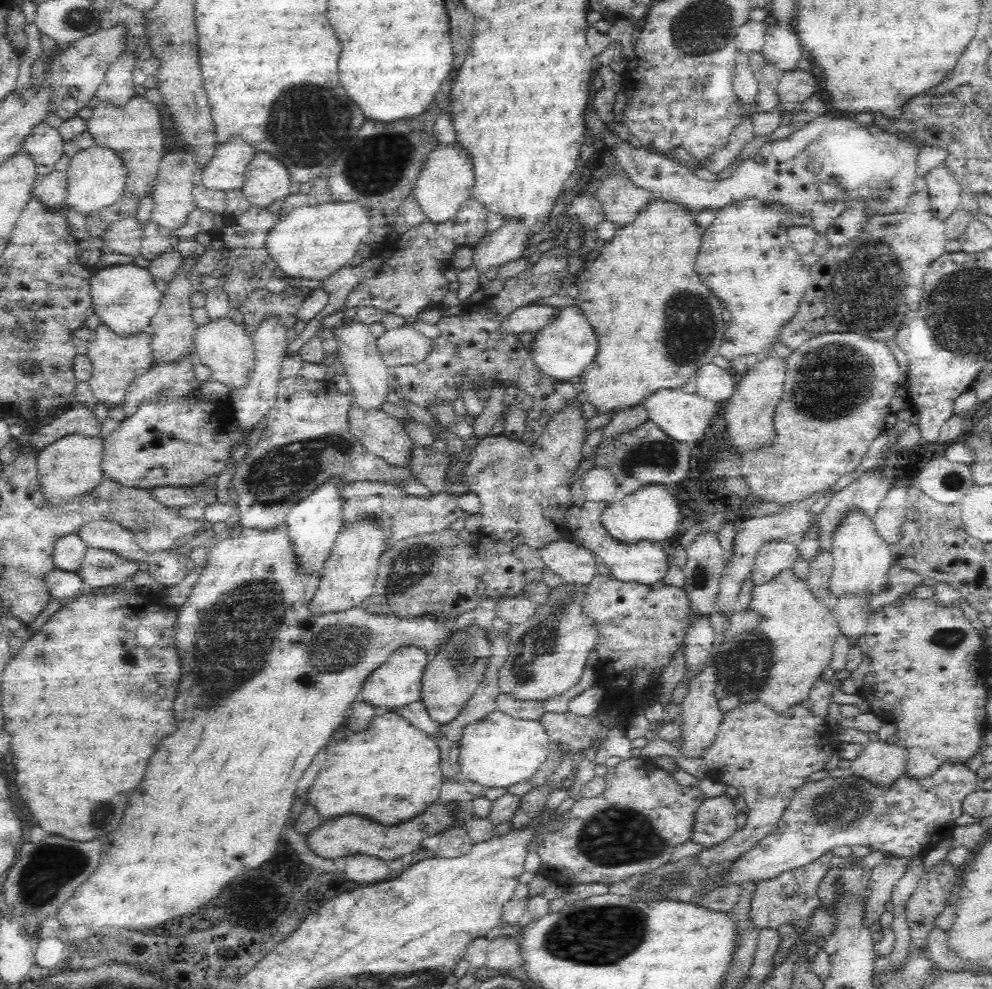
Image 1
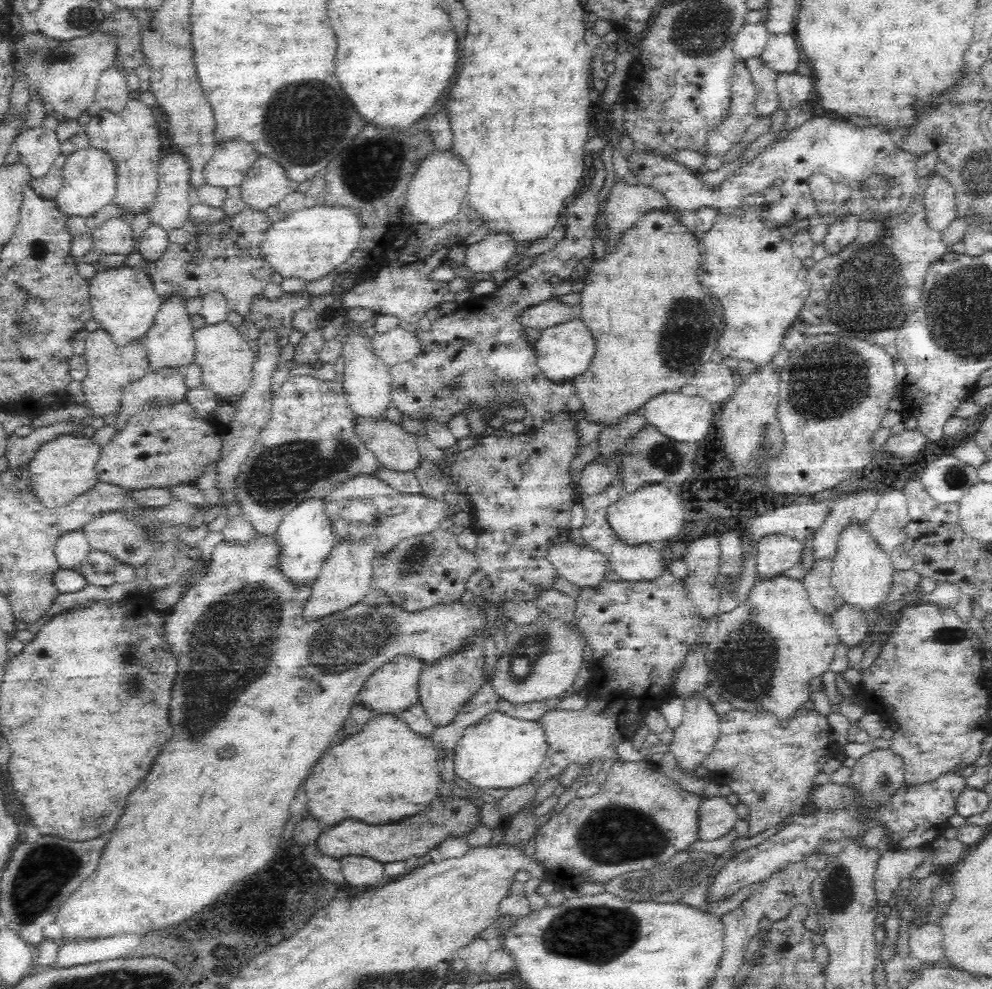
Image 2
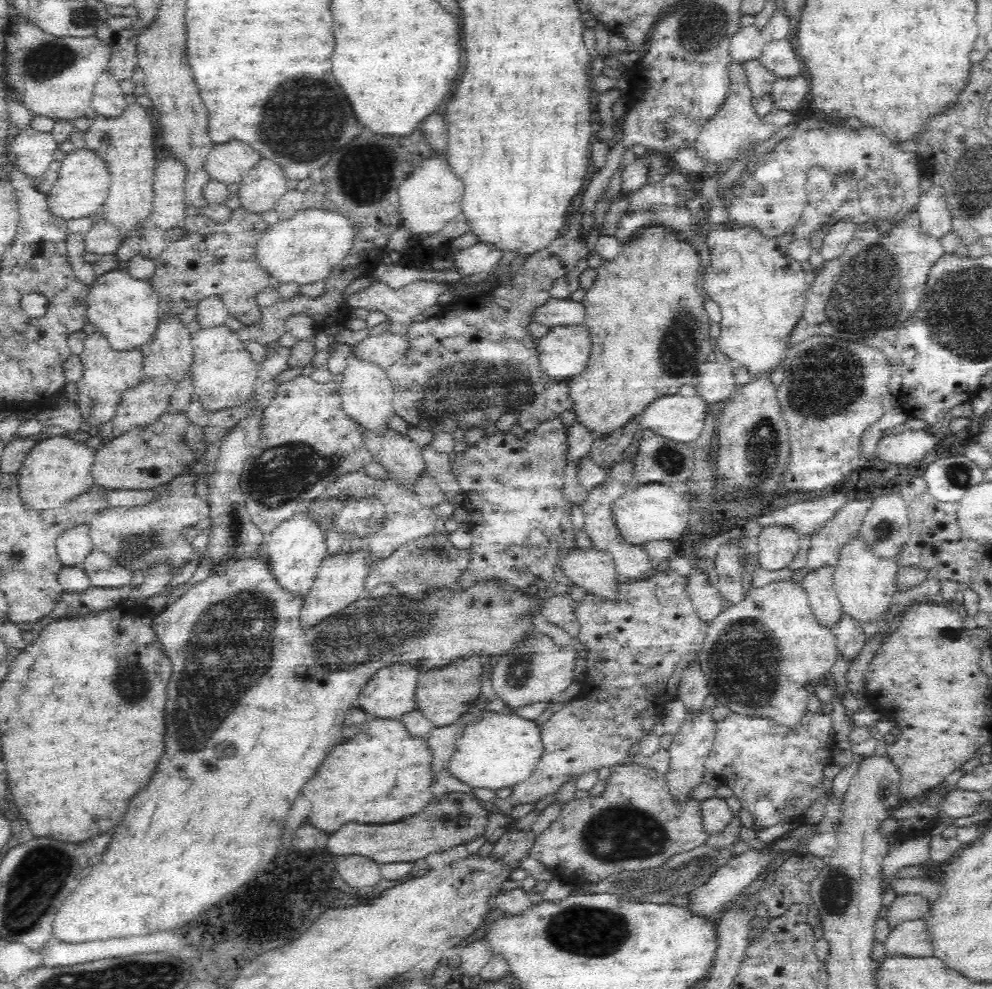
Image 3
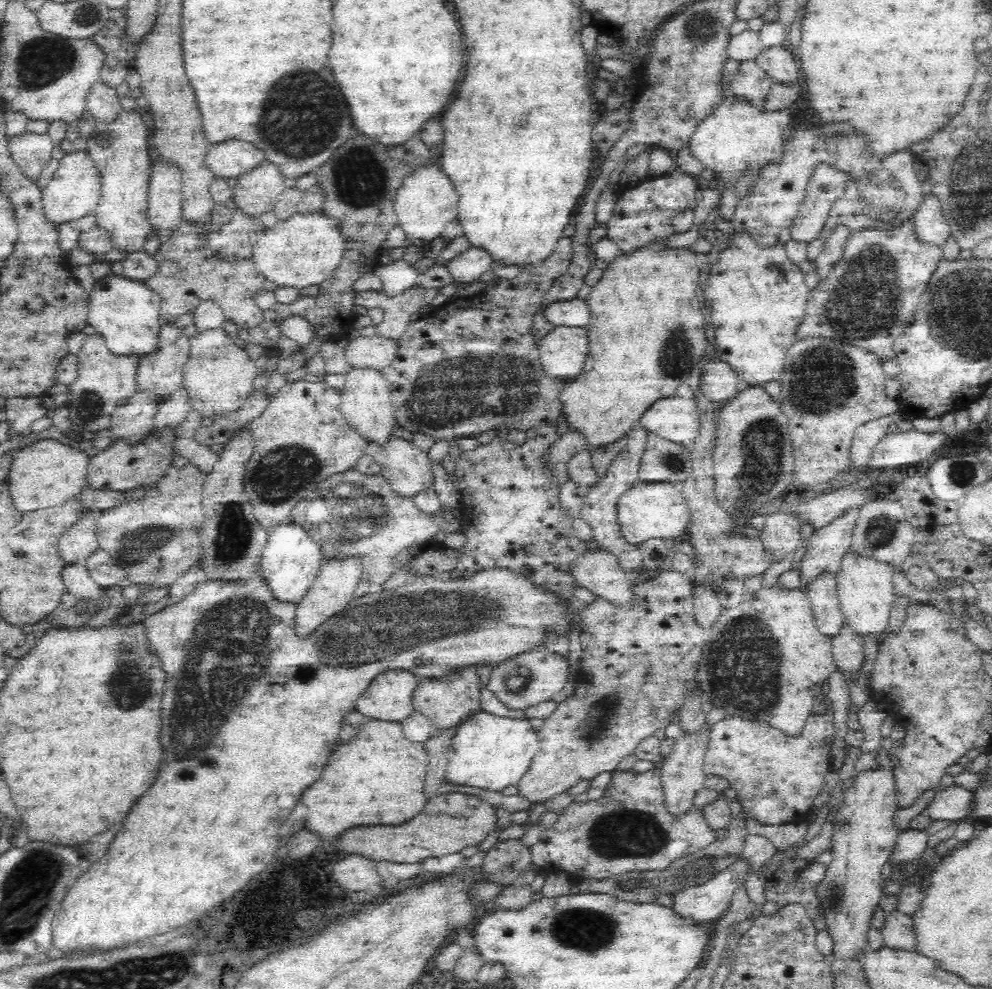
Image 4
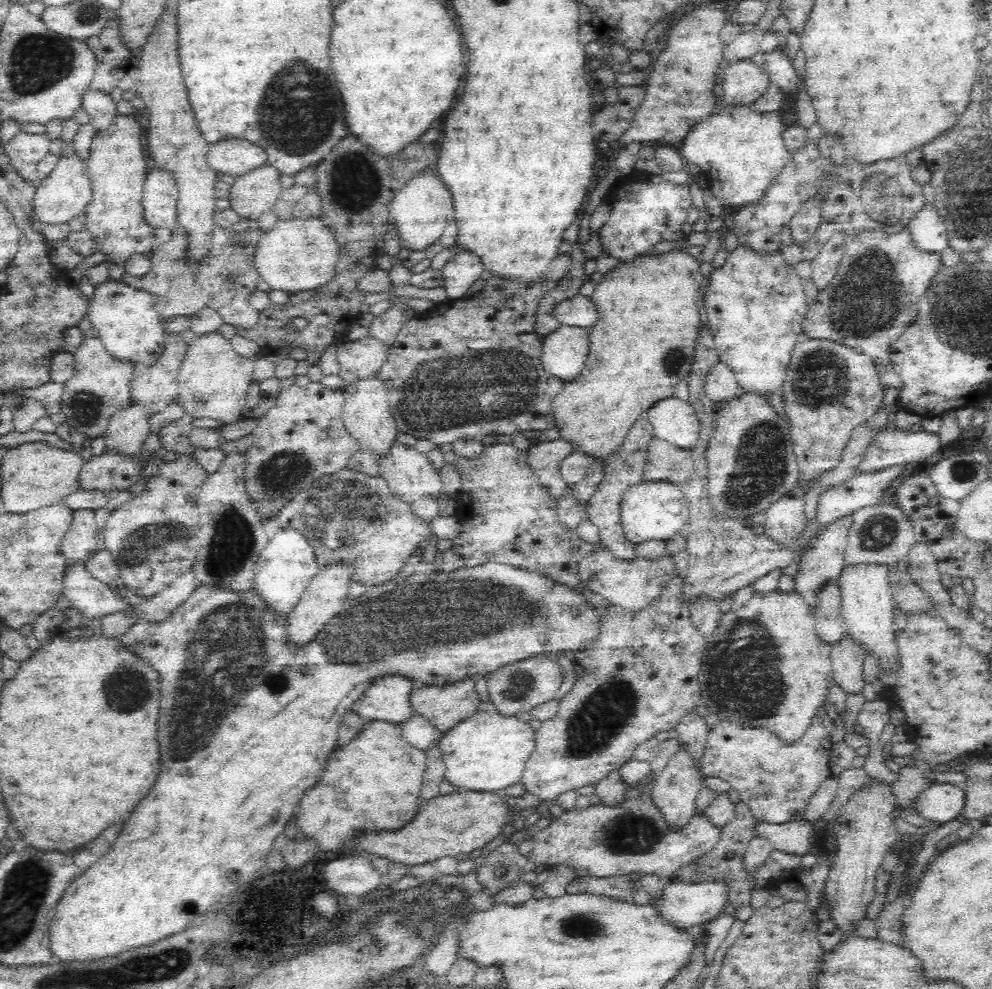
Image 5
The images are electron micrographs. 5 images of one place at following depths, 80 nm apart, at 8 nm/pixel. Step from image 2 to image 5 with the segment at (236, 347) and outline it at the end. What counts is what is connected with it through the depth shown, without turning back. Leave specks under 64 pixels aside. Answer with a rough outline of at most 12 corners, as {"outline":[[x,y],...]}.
{"outline":[[217,332],[187,345],[177,402],[197,423],[242,419],[254,362]]}

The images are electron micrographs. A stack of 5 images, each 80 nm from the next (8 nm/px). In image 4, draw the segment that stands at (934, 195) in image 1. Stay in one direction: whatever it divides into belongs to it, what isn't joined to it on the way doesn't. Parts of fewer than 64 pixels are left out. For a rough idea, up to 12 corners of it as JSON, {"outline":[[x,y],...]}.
{"outline":[[936,196],[912,215],[920,243],[941,248],[951,236]]}

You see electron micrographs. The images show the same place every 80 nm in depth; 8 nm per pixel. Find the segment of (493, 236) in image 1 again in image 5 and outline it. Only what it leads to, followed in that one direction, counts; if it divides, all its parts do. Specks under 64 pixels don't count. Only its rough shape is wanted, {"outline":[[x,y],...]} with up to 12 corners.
{"outline":[[457,251],[440,269],[446,298],[466,297],[483,266],[475,254]]}

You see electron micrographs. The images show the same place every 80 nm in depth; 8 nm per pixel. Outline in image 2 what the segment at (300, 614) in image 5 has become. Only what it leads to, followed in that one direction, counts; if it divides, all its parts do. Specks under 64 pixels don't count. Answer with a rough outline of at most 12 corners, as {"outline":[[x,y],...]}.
{"outline":[[376,543],[340,544],[310,586],[303,619],[356,606],[372,589]]}

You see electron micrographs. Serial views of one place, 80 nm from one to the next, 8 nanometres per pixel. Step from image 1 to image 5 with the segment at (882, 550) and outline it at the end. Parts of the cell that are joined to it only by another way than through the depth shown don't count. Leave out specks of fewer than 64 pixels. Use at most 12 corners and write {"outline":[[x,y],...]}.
{"outline":[[884,564],[837,581],[847,638],[879,672],[900,674]]}

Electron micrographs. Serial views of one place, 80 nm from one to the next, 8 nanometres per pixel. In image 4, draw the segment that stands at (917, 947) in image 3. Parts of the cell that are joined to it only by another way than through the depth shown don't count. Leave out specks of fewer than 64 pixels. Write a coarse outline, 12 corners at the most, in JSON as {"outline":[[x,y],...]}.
{"outline":[[896,909],[880,930],[884,945],[914,950],[910,915]]}

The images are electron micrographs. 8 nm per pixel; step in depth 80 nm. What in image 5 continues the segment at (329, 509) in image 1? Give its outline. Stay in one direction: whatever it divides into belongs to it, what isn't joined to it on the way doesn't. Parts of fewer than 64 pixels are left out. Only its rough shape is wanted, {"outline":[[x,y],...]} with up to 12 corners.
{"outline":[[279,530],[262,549],[253,592],[286,616],[319,574],[309,542]]}

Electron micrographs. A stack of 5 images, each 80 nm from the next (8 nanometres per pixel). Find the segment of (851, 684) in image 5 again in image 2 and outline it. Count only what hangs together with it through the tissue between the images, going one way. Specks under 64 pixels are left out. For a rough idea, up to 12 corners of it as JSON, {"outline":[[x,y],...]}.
{"outline":[[842,604],[831,625],[846,648],[868,635],[864,614]]}

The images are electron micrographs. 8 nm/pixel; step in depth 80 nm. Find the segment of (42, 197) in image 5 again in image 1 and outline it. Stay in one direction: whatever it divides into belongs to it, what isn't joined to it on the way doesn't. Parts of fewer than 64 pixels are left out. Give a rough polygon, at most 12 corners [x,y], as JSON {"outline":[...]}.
{"outline":[[92,145],[70,157],[64,210],[86,215],[121,198],[125,168]]}

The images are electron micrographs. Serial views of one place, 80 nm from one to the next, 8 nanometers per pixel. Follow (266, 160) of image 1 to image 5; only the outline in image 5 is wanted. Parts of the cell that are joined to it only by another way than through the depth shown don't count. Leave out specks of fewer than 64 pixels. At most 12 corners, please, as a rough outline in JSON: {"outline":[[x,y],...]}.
{"outline":[[270,164],[235,176],[227,196],[241,218],[258,221],[280,196]]}

